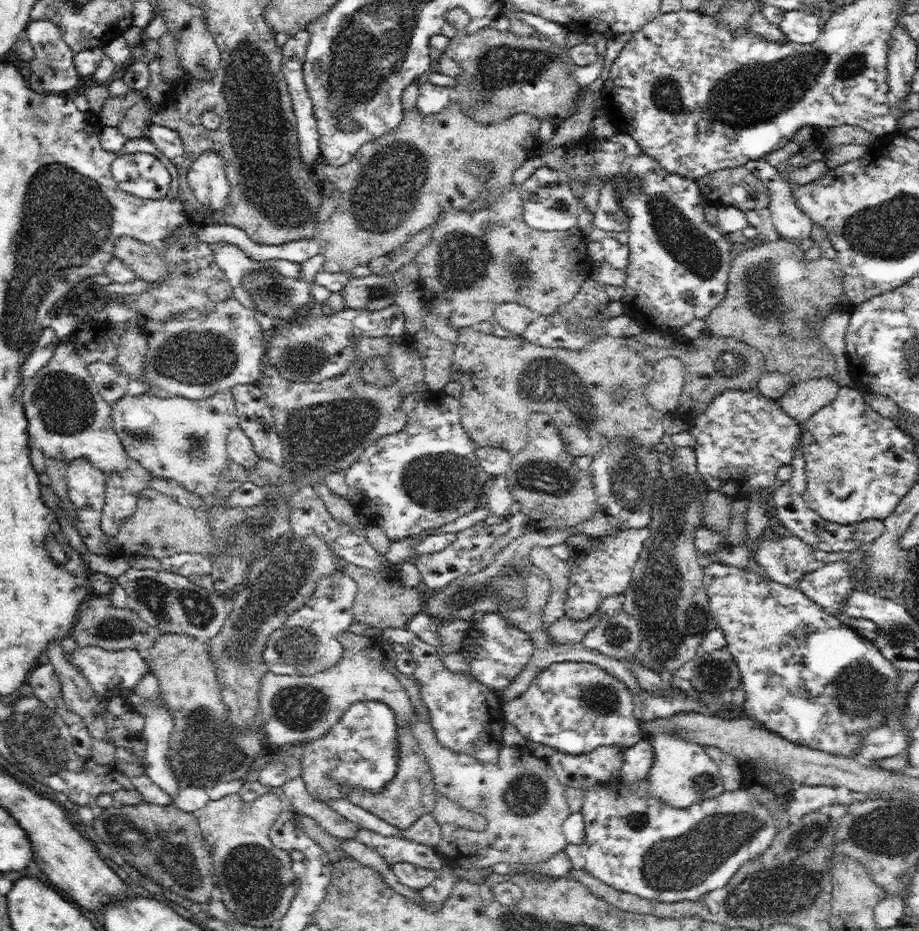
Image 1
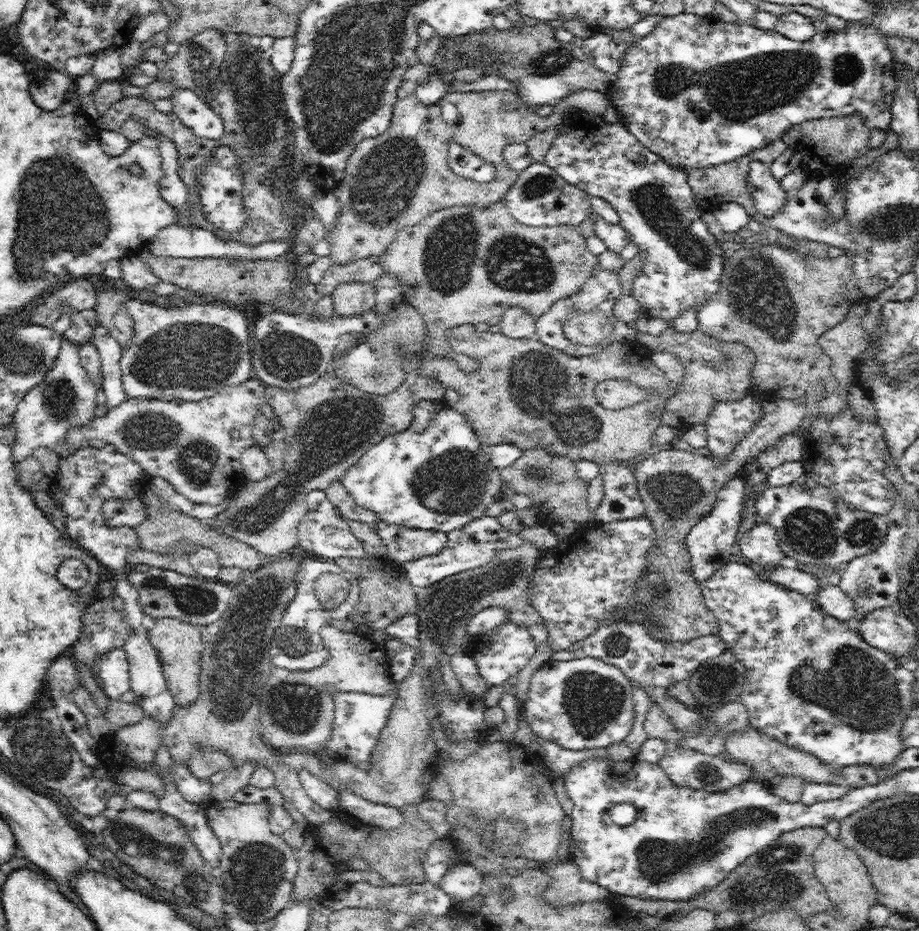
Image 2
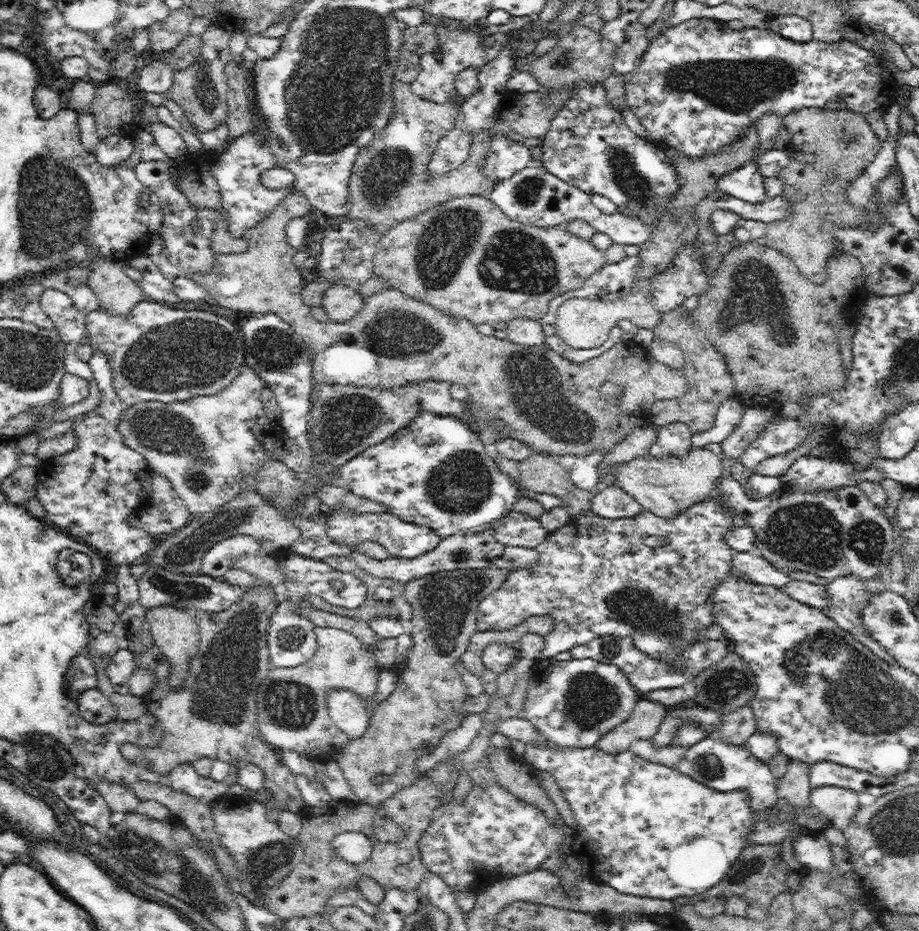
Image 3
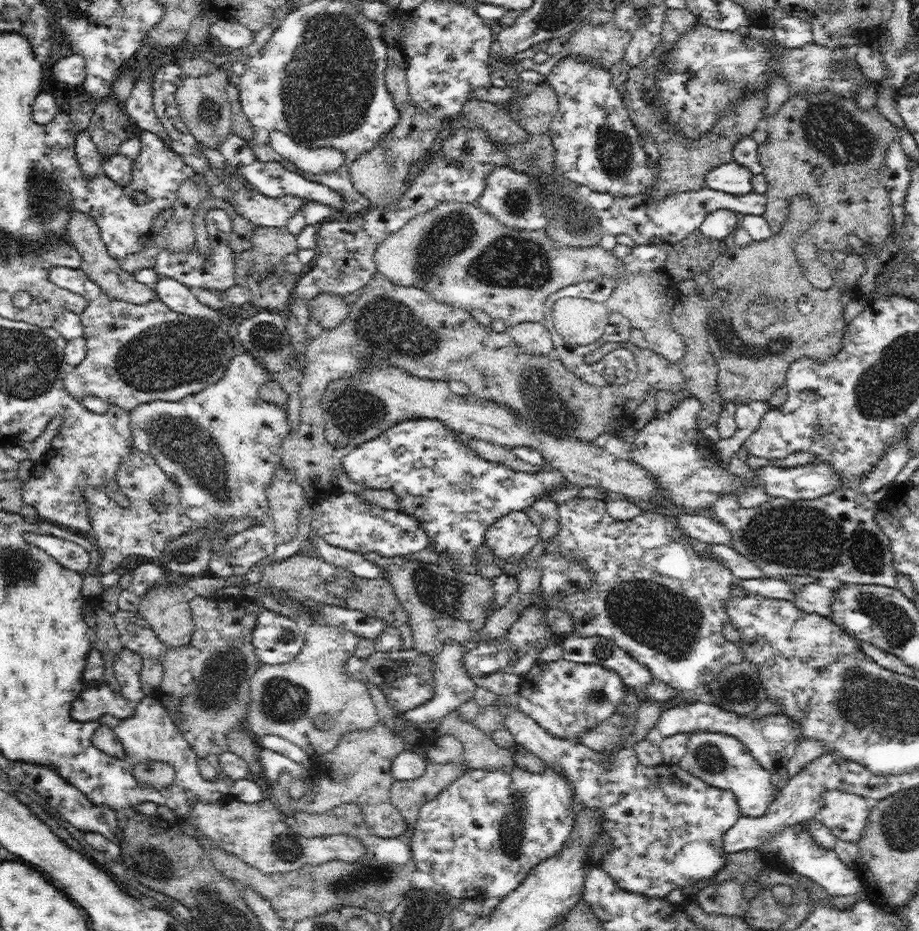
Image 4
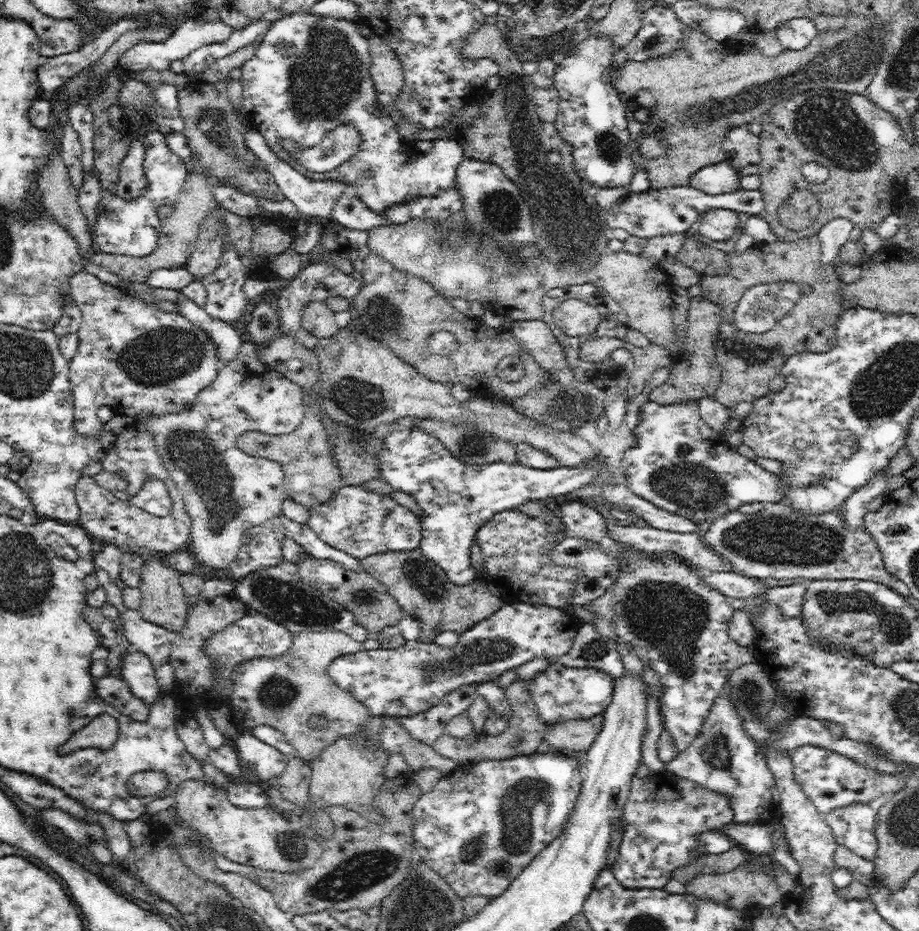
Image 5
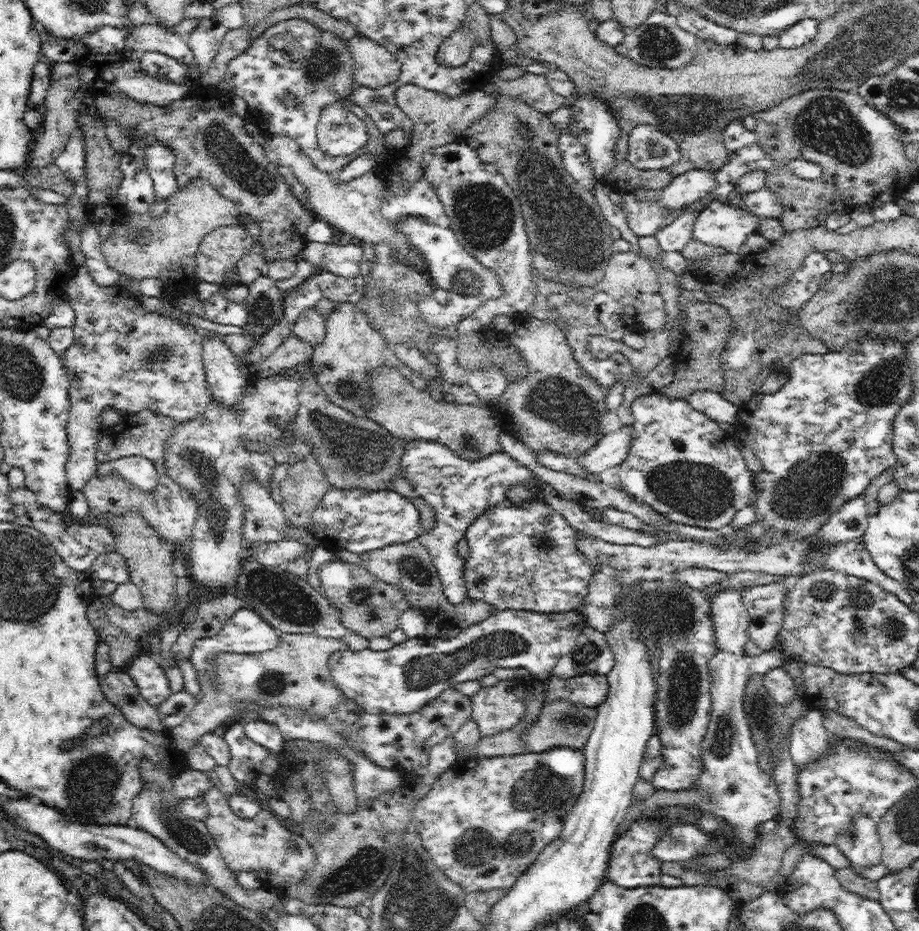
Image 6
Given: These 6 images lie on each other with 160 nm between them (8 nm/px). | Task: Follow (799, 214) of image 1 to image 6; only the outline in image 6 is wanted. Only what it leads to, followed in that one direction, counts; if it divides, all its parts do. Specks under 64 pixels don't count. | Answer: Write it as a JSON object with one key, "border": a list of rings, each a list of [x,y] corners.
{"border":[[[702,169],[689,170],[676,176],[666,188],[652,194],[652,197],[656,196],[656,203],[660,203],[670,210],[678,211],[682,207],[708,196],[716,188],[714,178],[719,174]]]}

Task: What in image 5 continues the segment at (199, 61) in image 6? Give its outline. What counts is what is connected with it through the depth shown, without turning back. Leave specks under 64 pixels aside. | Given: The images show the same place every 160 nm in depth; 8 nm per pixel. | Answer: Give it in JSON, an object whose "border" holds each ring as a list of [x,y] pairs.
{"border":[[[200,14],[194,19],[190,18],[180,22],[171,35],[162,42],[145,41],[135,44],[119,56],[118,65],[130,73],[140,72],[140,70],[166,70],[172,60],[180,60],[200,46],[228,40],[232,31],[221,20],[206,20]]]}

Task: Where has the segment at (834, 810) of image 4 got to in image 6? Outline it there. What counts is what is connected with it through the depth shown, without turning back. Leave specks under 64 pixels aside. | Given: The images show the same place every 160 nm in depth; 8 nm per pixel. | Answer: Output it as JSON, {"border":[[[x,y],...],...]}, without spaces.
{"border":[[[857,814],[854,824],[836,836],[839,850],[848,858],[854,872],[861,868],[881,863],[882,844],[877,832],[877,823],[866,814]]]}

